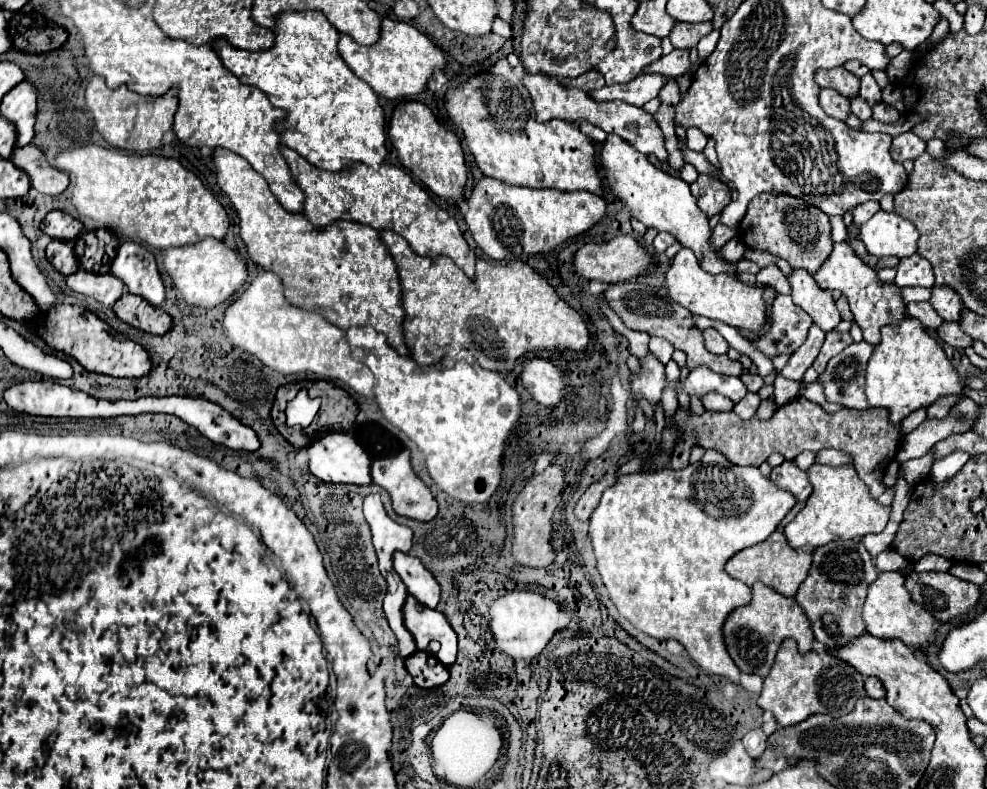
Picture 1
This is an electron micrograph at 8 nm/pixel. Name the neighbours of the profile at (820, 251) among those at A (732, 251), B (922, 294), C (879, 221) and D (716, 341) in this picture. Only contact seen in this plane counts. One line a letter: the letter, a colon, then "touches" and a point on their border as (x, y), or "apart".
A: touches (741, 241)
B: apart
C: apart
D: apart

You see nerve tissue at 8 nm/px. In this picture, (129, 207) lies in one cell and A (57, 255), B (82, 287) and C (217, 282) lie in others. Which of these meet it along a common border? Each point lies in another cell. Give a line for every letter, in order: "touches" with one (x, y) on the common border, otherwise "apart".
A: apart
B: apart
C: touches (195, 243)

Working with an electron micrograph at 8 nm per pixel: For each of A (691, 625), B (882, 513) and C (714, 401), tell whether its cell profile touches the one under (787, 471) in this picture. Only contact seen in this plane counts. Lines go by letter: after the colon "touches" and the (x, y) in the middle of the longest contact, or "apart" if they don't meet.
A: touches (784, 488)
B: touches (810, 483)
C: apart

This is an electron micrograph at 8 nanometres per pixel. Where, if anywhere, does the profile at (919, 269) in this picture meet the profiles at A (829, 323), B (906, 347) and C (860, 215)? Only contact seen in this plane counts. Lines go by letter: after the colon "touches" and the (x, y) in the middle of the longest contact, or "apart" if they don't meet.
A: apart
B: apart
C: apart

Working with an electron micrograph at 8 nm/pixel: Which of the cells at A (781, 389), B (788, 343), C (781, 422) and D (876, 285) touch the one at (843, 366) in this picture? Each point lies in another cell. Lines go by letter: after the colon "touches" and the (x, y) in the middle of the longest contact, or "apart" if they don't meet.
A: apart
B: apart
C: touches (856, 410)
D: touches (868, 343)

